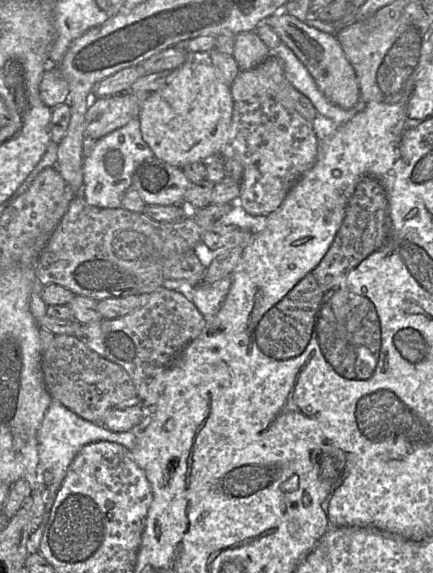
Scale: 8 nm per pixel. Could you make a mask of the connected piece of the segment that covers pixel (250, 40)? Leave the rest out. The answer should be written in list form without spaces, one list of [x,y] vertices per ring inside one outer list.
[[[256,31],[240,32],[235,36],[232,56],[241,71],[248,71],[271,56],[271,49],[266,46]]]

